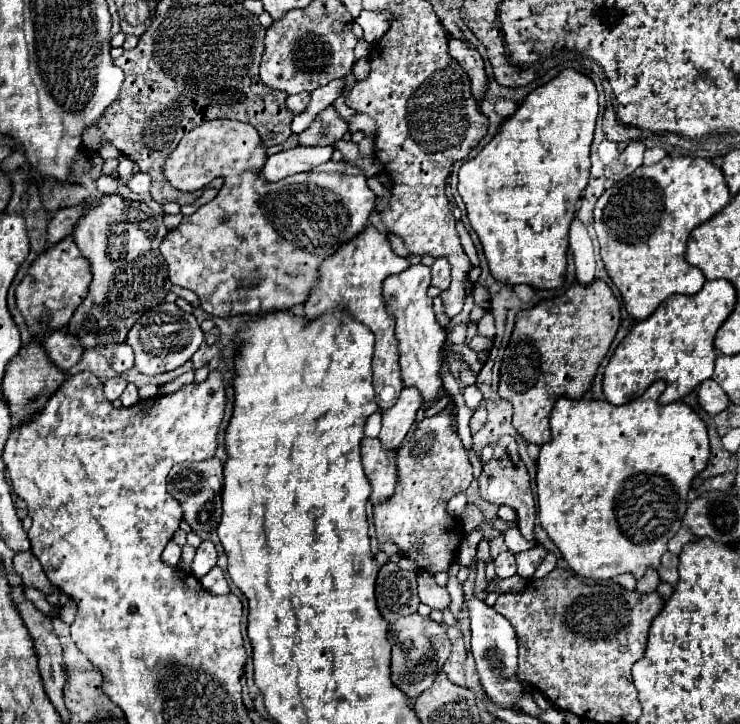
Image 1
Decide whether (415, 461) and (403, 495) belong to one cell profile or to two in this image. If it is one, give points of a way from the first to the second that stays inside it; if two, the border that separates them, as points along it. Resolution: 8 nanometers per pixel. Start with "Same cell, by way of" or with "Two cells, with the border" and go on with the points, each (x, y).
Same cell, by way of (406, 478)

